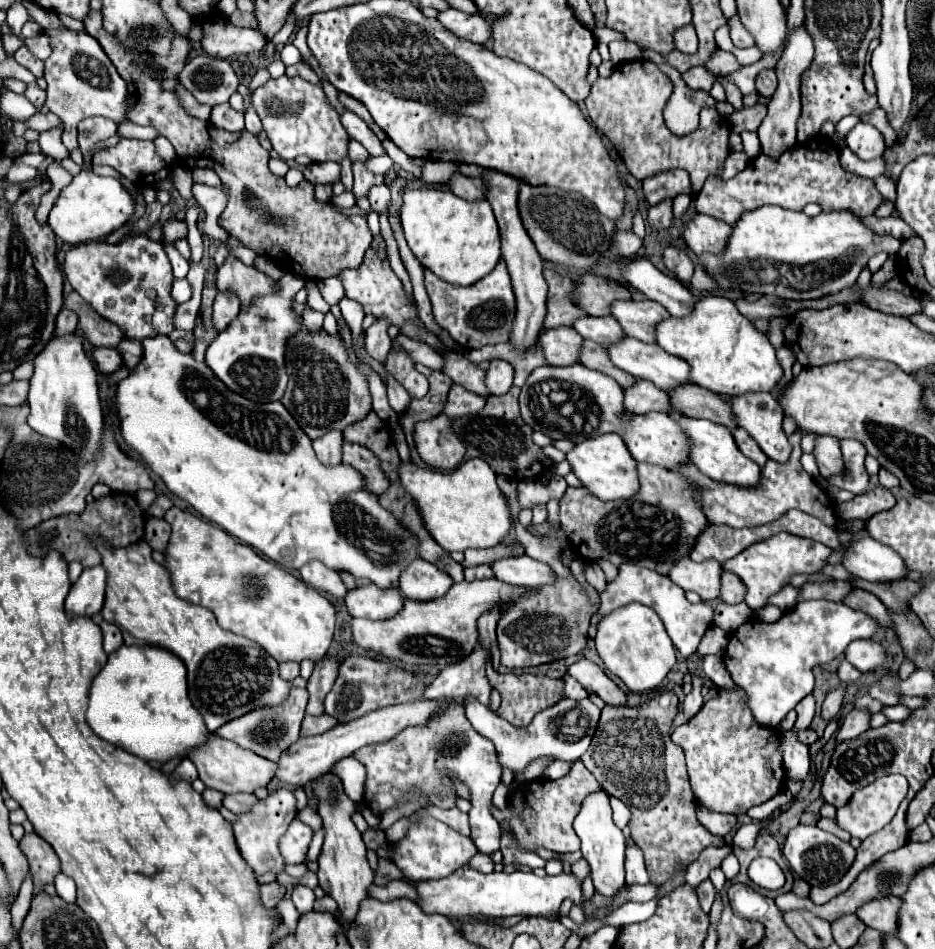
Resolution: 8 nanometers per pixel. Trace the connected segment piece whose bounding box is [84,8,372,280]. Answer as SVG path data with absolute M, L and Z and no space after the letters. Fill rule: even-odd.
M92 8L88 10L86 20L84 20L84 28L90 36L94 36L100 42L100 46L104 48L104 52L108 54L108 58L116 66L118 74L128 84L128 94L130 94L130 102L132 102L130 112L126 114L128 120L134 122L134 124L140 124L140 126L152 126L160 136L166 136L170 140L170 144L174 146L178 160L186 162L190 170L212 168L220 176L222 186L228 194L228 204L226 204L224 212L220 214L218 224L232 238L236 238L240 244L254 250L256 254L264 254L280 270L302 276L304 280L324 280L324 278L340 274L346 268L358 268L362 264L364 254L366 254L366 250L370 248L370 242L372 242L372 234L370 234L370 228L366 226L364 216L344 216L332 204L318 202L314 198L314 186L308 180L302 180L302 186L290 188L284 182L284 178L274 176L270 172L268 150L264 150L260 146L260 142L254 134L250 134L248 130L228 132L218 129L210 122L202 122L198 118L192 118L186 112L186 108L182 108L182 104L178 104L178 94L176 94L176 86L180 84L178 74L182 72L182 68L188 60L188 54L192 50L192 44L186 36L182 36L174 30L174 44L172 44L170 56L154 58L154 56L142 56L138 52L126 52L126 48L122 48L122 44L118 44L118 40L114 40L114 36L110 36L104 30L100 10L92 10ZM282 218L292 218L292 228L284 228Z

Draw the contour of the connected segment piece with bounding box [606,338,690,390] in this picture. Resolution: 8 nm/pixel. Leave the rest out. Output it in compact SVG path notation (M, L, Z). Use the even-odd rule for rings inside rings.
M626 338L618 344L606 346L612 362L632 374L634 378L650 380L662 390L670 390L690 382L690 366L686 360L668 354L658 344L638 342L636 338Z

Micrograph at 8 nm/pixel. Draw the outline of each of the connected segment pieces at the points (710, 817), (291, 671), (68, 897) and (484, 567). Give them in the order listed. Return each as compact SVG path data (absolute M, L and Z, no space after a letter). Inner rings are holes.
M698 806L698 820L716 836L726 836L738 824L734 814L718 814L704 806Z
M280 662L278 670L280 670L280 676L284 680L292 680L292 678L300 676L300 664L298 662Z
M58 874L56 880L54 880L54 886L56 886L56 892L58 892L58 896L62 900L66 900L66 902L74 902L76 900L76 884L66 874Z
M480 564L480 566L472 566L472 568L464 568L464 576L468 582L472 582L472 580L482 580L482 578L492 578L494 572L488 564Z

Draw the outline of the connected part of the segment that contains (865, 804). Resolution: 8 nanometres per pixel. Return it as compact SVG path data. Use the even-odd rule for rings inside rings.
M890 774L890 776L876 778L872 784L864 786L862 790L858 790L858 792L850 798L850 802L848 802L846 806L838 808L838 812L836 812L836 824L838 824L842 830L850 832L854 838L864 840L864 838L868 838L870 834L882 830L882 828L894 818L894 814L896 814L900 802L904 800L906 792L908 792L908 780L906 780L902 774Z

